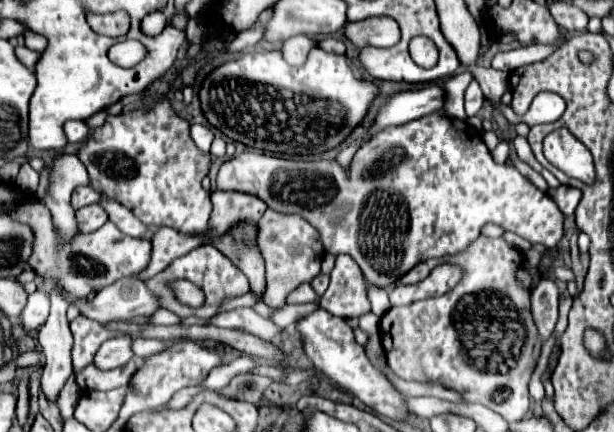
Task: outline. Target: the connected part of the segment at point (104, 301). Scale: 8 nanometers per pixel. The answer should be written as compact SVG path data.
M121 278L111 286L103 288L91 302L79 300L79 312L99 324L111 320L149 320L153 312L161 308L159 296L149 292L139 278Z

